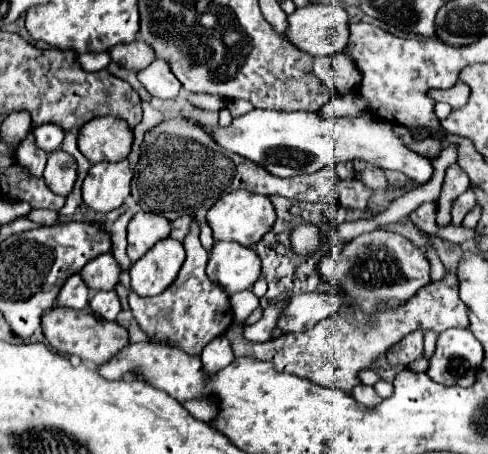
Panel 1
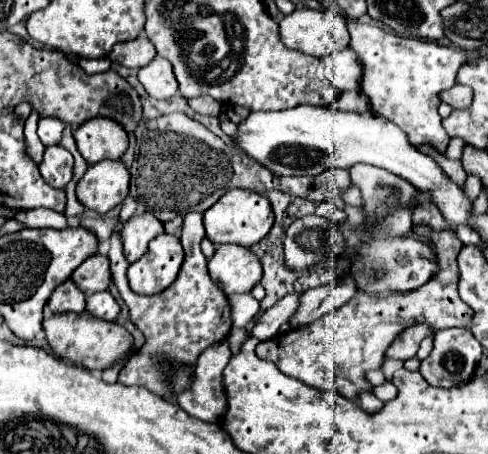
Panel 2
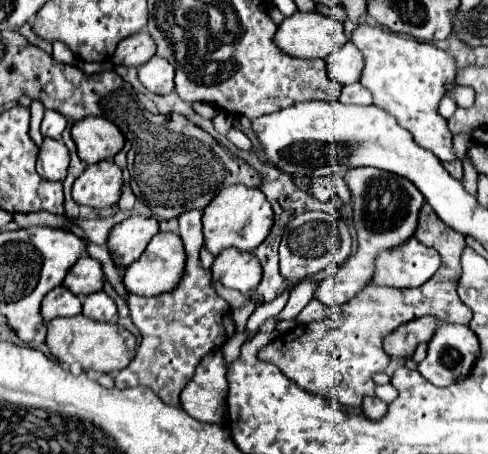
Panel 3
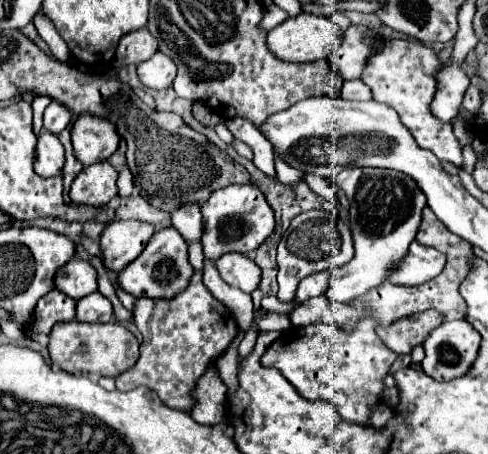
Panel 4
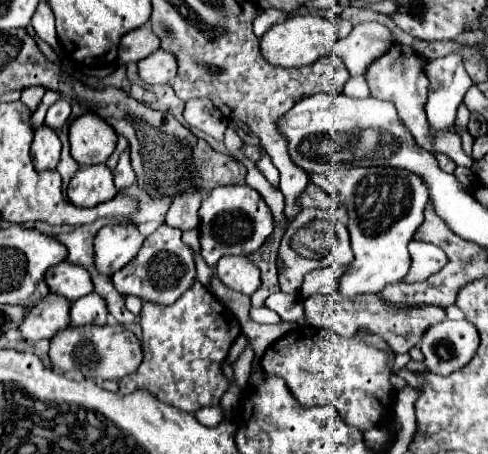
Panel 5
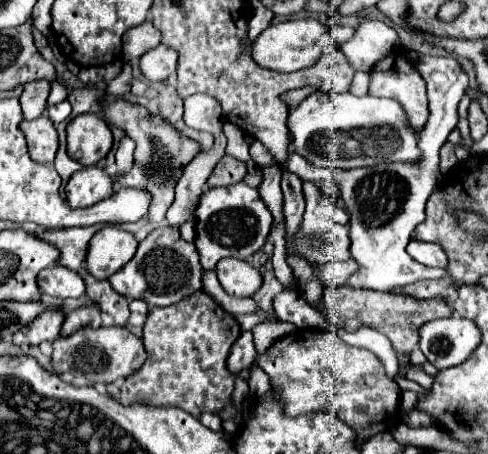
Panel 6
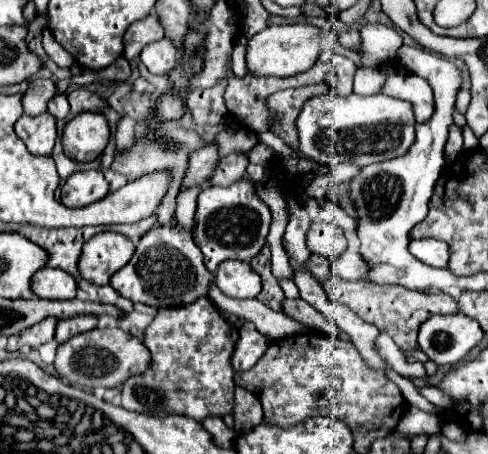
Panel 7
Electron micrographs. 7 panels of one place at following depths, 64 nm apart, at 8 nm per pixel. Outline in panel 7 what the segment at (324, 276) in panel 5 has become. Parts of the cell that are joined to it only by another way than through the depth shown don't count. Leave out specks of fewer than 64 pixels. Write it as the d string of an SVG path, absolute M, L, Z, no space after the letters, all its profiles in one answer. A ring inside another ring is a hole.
M352 252L352 254L342 256L340 260L334 260L332 272L334 272L334 276L342 276L348 280L360 280L368 274L368 264L364 264L362 256Z

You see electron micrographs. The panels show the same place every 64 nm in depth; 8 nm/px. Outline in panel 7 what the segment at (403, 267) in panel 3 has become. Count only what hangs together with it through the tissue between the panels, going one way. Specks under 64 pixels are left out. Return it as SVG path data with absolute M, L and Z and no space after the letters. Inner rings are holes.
M422 238L422 240L410 240L408 246L410 254L416 256L420 262L434 266L434 268L446 268L448 266L448 244L436 238Z

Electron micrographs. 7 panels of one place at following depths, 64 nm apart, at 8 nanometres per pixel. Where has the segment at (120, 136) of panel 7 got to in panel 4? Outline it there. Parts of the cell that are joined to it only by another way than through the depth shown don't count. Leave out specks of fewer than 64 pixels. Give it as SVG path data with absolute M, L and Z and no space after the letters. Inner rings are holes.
M120 168L118 172L118 190L120 190L120 196L130 196L132 190L134 190L134 182L132 182L132 172L126 168Z

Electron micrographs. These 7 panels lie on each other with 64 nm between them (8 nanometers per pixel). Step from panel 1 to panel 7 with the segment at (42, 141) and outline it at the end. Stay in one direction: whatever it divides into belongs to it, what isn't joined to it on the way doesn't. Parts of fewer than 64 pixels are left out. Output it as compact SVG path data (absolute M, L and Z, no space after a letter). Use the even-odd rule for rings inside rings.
M58 94L48 102L48 112L54 114L58 120L66 118L68 110L70 110L70 106L68 106L68 100L66 100L66 94Z

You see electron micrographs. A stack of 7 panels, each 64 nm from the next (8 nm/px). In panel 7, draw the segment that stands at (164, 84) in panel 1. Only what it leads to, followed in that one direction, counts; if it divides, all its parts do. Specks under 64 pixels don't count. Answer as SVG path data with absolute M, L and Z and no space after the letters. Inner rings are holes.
M162 38L158 42L148 44L142 50L140 60L148 66L152 74L168 74L178 64L178 48L172 46L168 38Z

